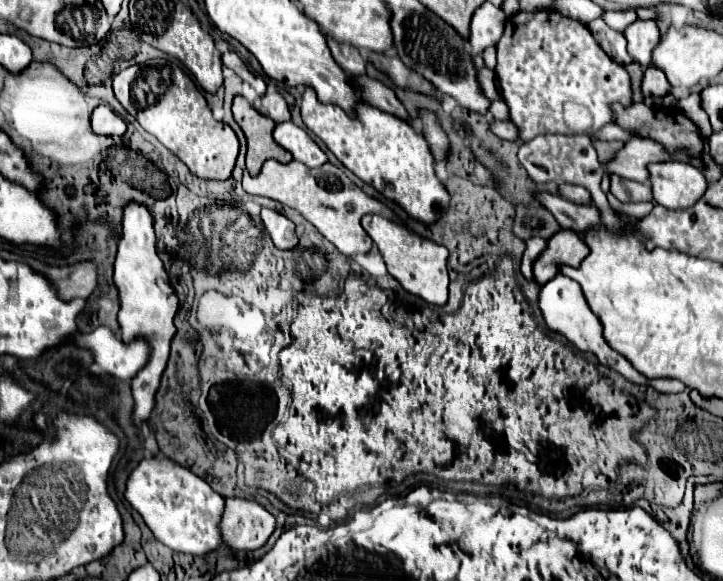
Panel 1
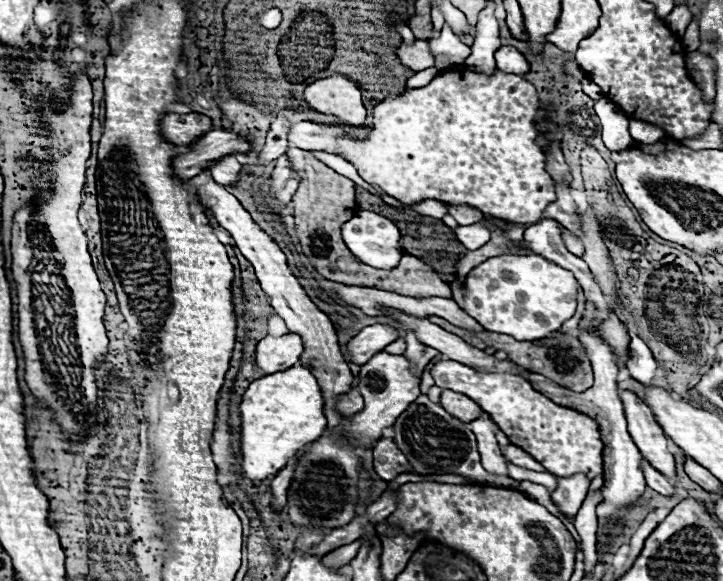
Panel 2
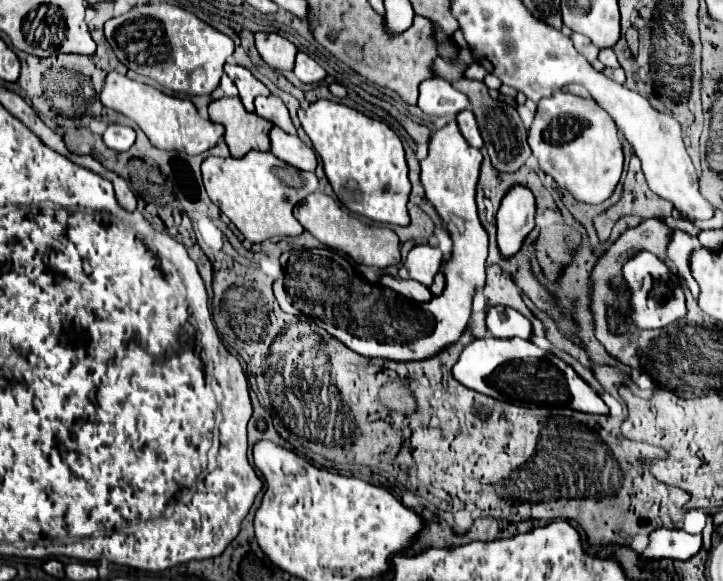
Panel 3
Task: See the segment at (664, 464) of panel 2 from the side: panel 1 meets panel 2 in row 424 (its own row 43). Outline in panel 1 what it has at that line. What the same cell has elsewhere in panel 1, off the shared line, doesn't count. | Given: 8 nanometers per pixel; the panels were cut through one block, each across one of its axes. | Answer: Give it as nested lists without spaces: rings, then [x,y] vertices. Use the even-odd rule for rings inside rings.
[[[636,20],[626,30],[624,36],[628,40],[628,52],[630,56],[640,62],[644,68],[652,62],[652,50],[660,42],[660,32],[654,20]]]

